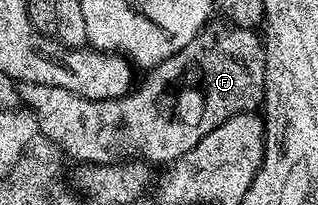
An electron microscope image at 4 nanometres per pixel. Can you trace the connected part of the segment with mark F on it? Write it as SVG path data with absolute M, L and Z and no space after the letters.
M208 23L177 54L165 58L146 73L137 87L123 96L108 100L90 100L48 84L19 84L23 104L37 118L41 130L66 157L83 164L117 164L138 158L152 166L170 165L181 154L193 150L209 130L221 126L228 116L255 112L262 105L265 90L265 50L262 35L253 28L237 28L230 23Z

